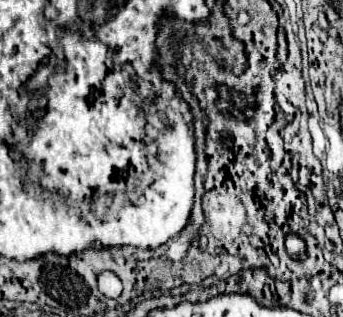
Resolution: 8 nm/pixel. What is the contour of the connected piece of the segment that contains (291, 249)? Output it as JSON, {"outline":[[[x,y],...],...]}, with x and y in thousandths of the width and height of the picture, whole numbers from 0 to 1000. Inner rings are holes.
{"outline":[[[843,741],[837,760],[831,760],[831,773],[837,773],[837,798],[854,817],[883,817],[889,811],[889,767],[883,767],[883,754],[872,754],[860,741]]]}

